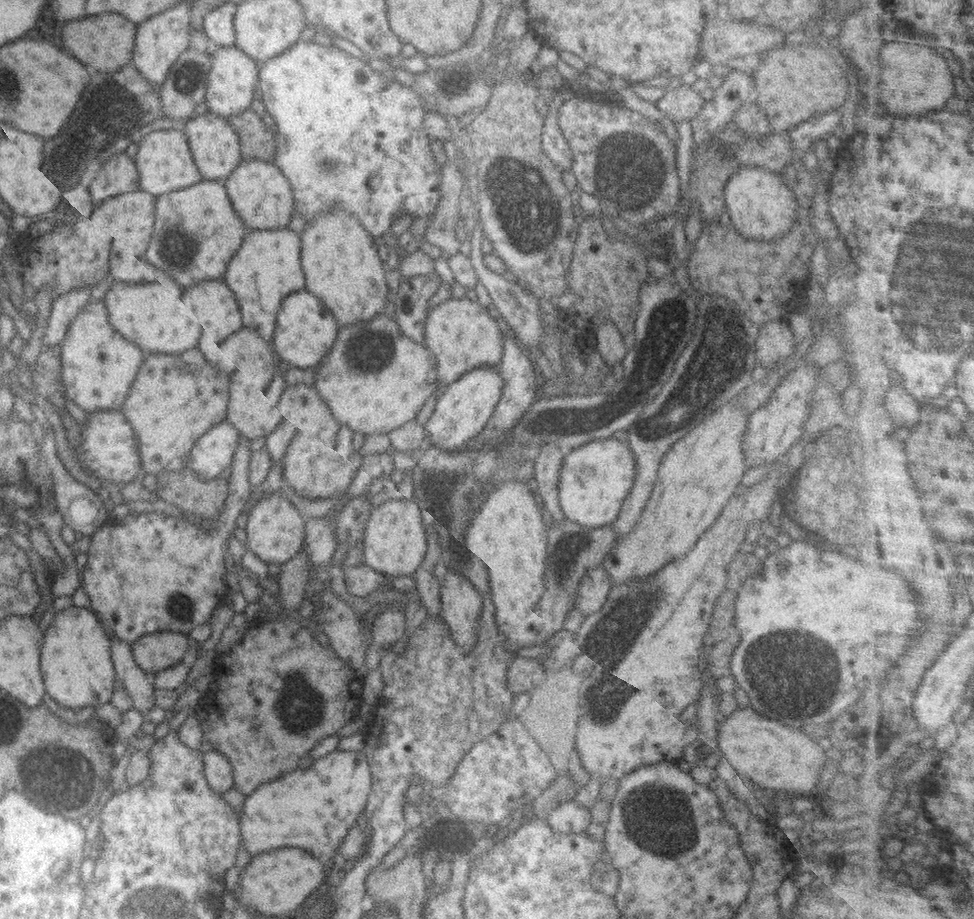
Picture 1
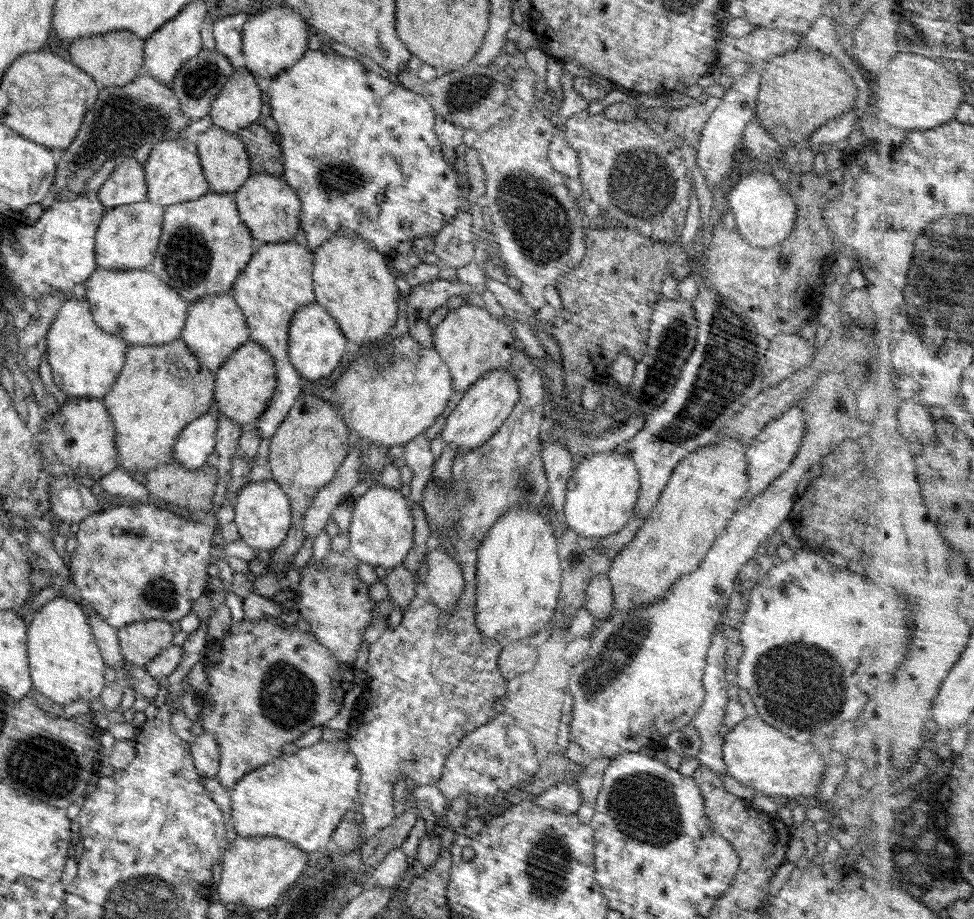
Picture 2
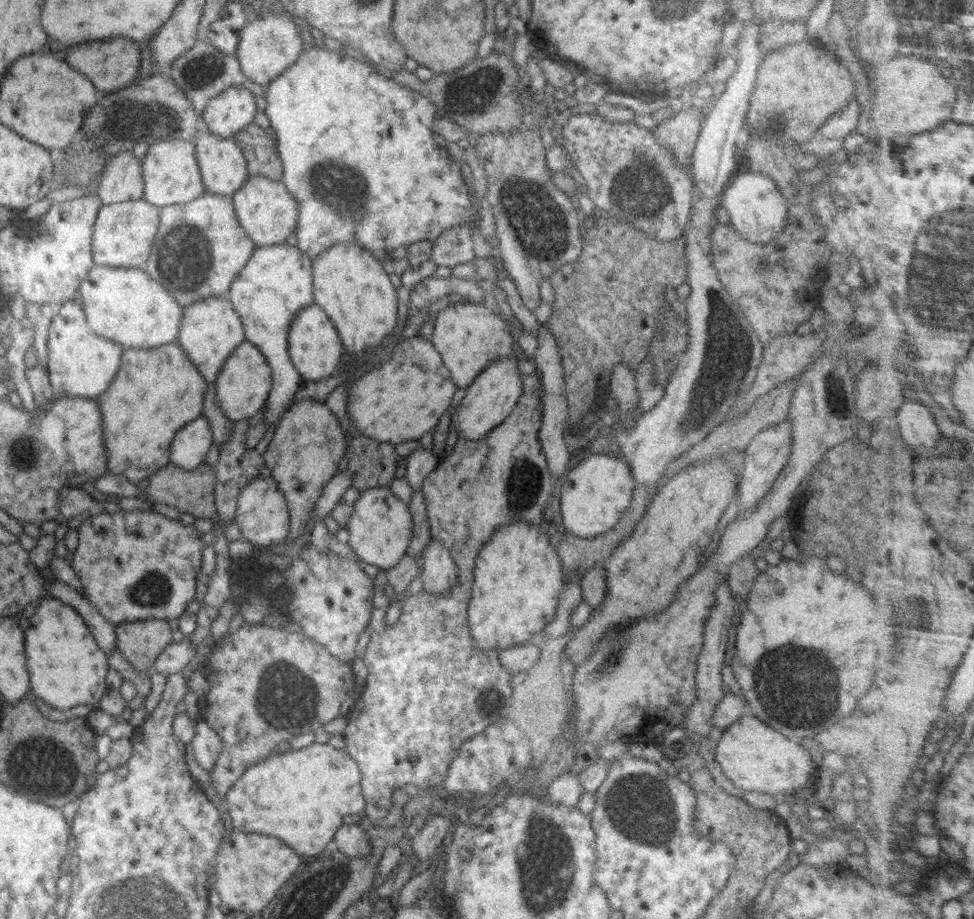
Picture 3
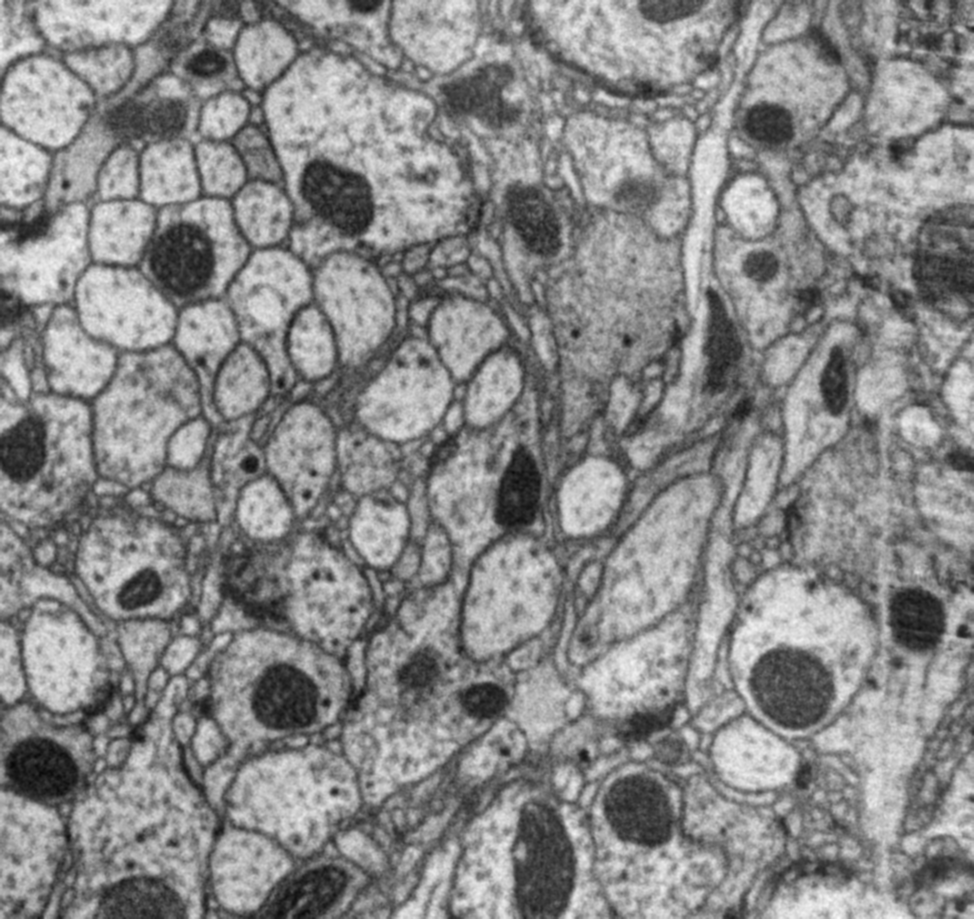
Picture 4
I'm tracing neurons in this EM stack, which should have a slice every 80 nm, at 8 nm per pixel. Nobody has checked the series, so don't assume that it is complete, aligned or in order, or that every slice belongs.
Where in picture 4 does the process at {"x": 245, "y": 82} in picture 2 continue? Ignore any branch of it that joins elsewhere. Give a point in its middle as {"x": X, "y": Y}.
{"x": 223, "y": 117}

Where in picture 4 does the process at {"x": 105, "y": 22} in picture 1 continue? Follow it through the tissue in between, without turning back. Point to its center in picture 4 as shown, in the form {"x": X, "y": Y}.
{"x": 107, "y": 69}

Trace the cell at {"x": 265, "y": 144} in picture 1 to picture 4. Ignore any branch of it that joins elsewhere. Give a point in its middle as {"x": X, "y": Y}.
{"x": 255, "y": 149}

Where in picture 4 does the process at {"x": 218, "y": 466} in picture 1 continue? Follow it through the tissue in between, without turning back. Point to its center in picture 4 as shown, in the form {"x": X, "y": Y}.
{"x": 186, "y": 448}

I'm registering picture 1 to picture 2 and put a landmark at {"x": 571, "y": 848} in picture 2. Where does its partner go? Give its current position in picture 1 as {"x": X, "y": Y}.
{"x": 583, "y": 859}

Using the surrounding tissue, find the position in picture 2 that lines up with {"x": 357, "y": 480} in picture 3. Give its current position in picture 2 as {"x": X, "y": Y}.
{"x": 357, "y": 480}

